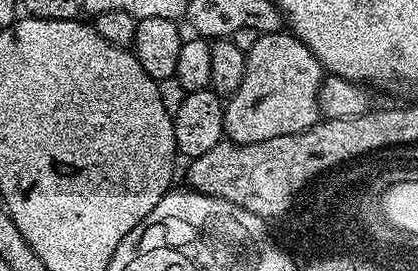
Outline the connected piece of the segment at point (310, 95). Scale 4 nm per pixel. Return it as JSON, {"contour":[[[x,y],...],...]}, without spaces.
{"contour":[[[284,30],[258,34],[255,45],[245,56],[245,72],[243,85],[233,95],[228,96],[225,103],[225,135],[230,143],[254,143],[267,141],[271,137],[283,137],[291,133],[306,131],[319,122],[317,98],[321,88],[323,68],[321,63],[299,41],[296,35]]]}

